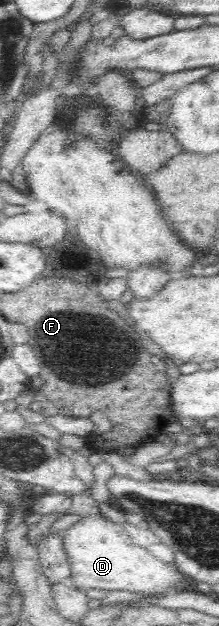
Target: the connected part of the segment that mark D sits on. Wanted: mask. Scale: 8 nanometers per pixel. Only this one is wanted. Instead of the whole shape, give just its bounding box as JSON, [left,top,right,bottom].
[64,514,185,599]

